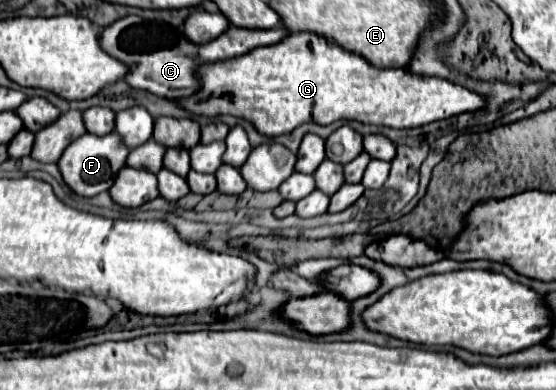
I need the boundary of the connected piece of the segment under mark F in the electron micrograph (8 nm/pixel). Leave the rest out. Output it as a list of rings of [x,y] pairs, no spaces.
[[[112,131],[110,135],[98,137],[92,133],[84,133],[80,139],[76,139],[76,143],[68,145],[64,155],[58,161],[58,167],[62,171],[64,181],[70,185],[70,189],[82,197],[94,197],[102,191],[108,191],[118,175],[118,171],[126,165],[126,157],[128,157],[130,149],[124,143],[124,137],[118,135],[116,131]]]

